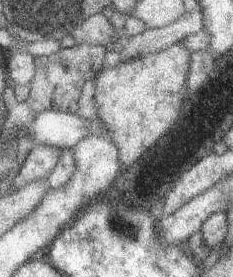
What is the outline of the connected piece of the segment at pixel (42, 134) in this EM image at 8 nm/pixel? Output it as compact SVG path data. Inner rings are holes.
M57 109L40 111L29 126L29 134L35 144L67 148L77 144L87 135L104 134L99 118L83 118L76 112Z

